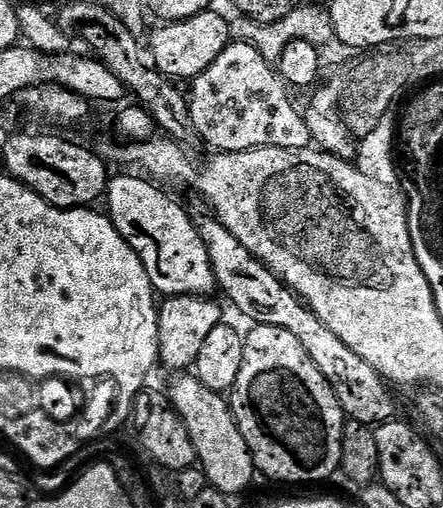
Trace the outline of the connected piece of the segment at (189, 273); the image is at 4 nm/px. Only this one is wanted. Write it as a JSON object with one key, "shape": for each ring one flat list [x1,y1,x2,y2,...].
{"shape":[[114,174,109,181,107,200,109,220,119,229,122,237,135,249,154,292,162,296,212,296,218,290,217,278,207,257,207,245,199,237,190,212,184,211,169,195,160,191,156,182,148,178,132,179,129,175]]}

